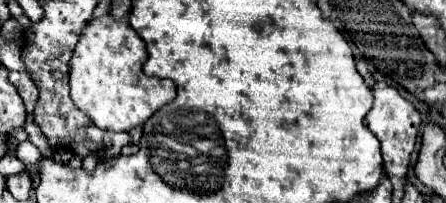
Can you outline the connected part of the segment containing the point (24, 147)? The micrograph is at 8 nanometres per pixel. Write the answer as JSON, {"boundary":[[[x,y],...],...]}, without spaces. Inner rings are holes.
{"boundary":[[[19,142],[19,148],[17,148],[17,158],[21,158],[21,162],[25,166],[33,166],[37,168],[37,160],[39,160],[39,148],[35,148],[35,144],[31,142]]]}

